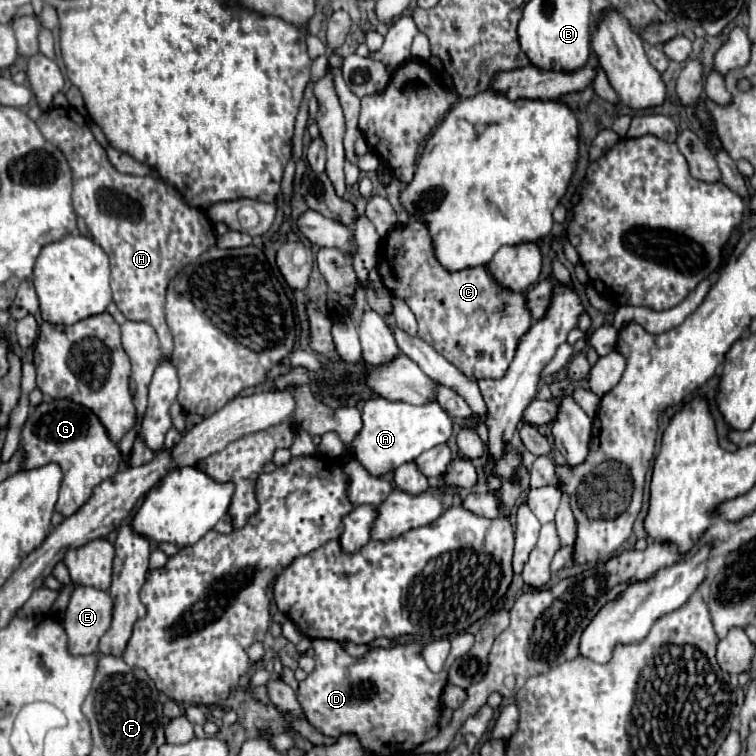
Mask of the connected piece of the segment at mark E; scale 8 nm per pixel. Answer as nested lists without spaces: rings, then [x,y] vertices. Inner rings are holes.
[[[76,585],[72,595],[70,595],[70,603],[66,607],[66,615],[62,621],[62,625],[68,633],[70,653],[88,655],[88,653],[98,651],[98,641],[108,631],[108,627],[112,623],[112,611],[114,611],[114,601],[112,601],[108,591],[98,591],[94,587]]]

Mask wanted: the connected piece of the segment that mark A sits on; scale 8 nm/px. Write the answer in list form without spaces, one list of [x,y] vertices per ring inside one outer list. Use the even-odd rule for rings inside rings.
[[[372,397],[362,407],[362,423],[364,427],[360,429],[360,435],[356,435],[356,443],[352,443],[352,453],[366,471],[380,477],[414,461],[420,453],[446,443],[452,435],[452,419],[442,411],[438,401],[428,405],[410,405]]]

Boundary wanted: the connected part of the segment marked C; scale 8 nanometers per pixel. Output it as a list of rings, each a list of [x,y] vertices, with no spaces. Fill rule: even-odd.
[[[410,217],[406,227],[396,227],[378,245],[378,271],[392,295],[406,301],[418,321],[418,337],[432,345],[466,377],[500,379],[516,351],[520,337],[532,325],[524,293],[498,287],[486,267],[448,273],[434,257],[424,223]],[[496,301],[518,301],[518,311],[508,311]]]

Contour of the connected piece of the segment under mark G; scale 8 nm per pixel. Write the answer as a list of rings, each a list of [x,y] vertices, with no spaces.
[[[70,399],[60,401],[42,401],[32,407],[24,427],[22,427],[22,443],[20,449],[24,453],[22,469],[38,469],[48,463],[58,463],[62,467],[64,479],[60,485],[60,495],[56,503],[56,511],[64,517],[74,515],[90,497],[96,485],[104,479],[112,477],[120,469],[120,451],[108,439],[106,429],[98,421],[98,417]]]

